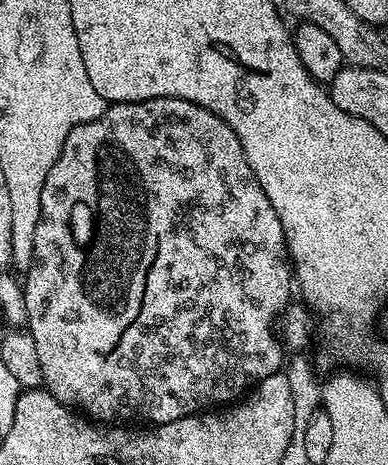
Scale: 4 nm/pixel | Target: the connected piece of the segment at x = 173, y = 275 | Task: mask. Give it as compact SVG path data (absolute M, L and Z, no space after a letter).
M142 99L139 103L116 103L107 106L106 112L98 119L94 119L90 123L83 123L81 127L74 127L72 133L66 139L64 155L66 159L78 159L78 165L86 165L86 161L88 161L88 165L92 165L92 169L98 171L96 187L94 188L95 193L92 194L92 203L90 205L94 211L94 238L93 242L86 247L86 252L90 255L90 259L86 259L86 263L90 263L90 275L110 275L110 267L118 267L118 275L122 275L122 291L102 291L102 287L90 287L90 295L86 295L86 291L82 291L82 279L78 279L78 283L50 283L50 240L34 240L34 260L29 271L25 272L24 275L27 324L32 340L36 341L37 356L40 357L40 365L43 367L42 378L50 394L55 395L58 398L58 402L66 404L67 407L77 409L79 412L89 416L91 420L101 421L106 425L117 423L122 425L157 425L183 419L186 415L197 415L207 409L217 408L219 405L233 404L239 397L245 396L264 377L279 374L283 370L282 351L284 352L284 344L279 332L276 330L276 324L292 299L290 297L292 271L287 264L286 267L282 264L282 255L284 259L284 240L280 217L276 217L276 209L272 209L272 205L268 201L260 181L256 181L256 177L244 157L244 149L240 145L234 130L216 113L212 113L192 101L184 101L183 99Z

